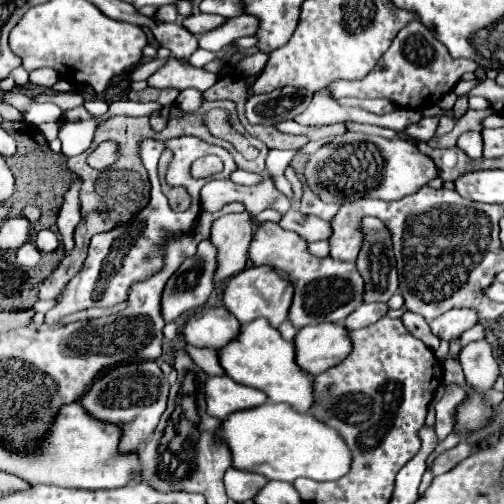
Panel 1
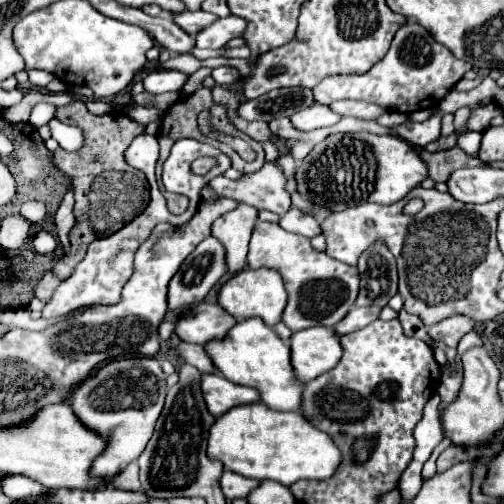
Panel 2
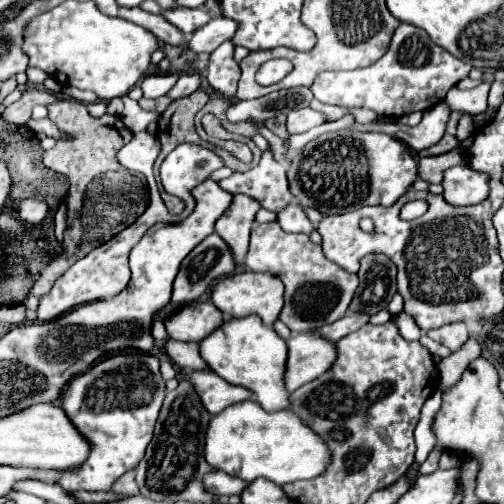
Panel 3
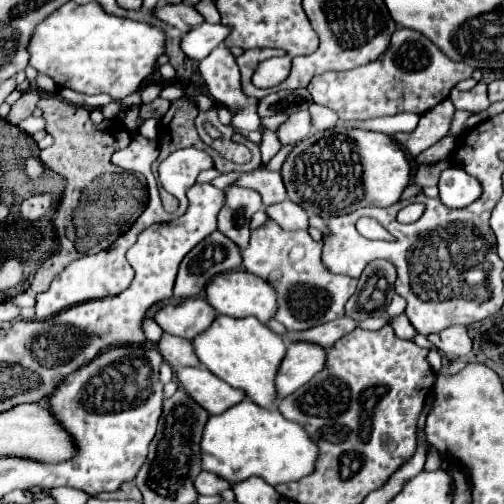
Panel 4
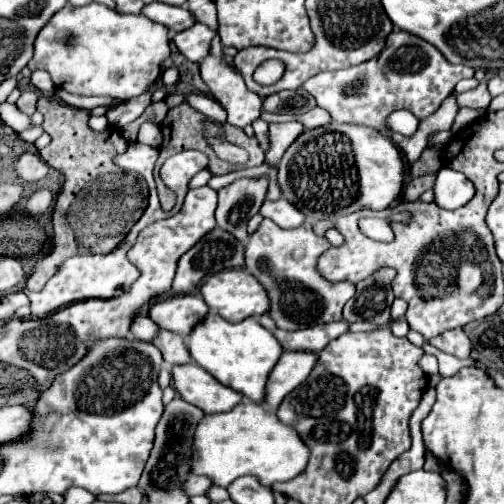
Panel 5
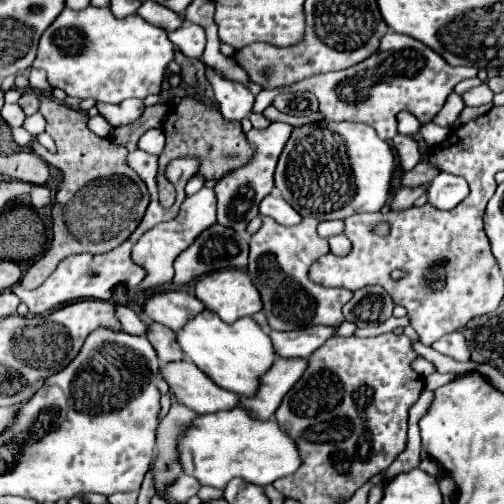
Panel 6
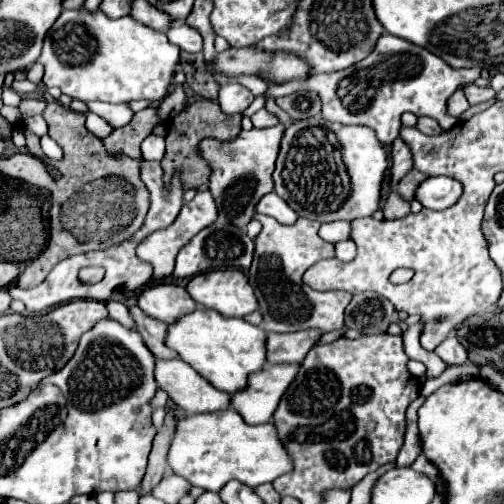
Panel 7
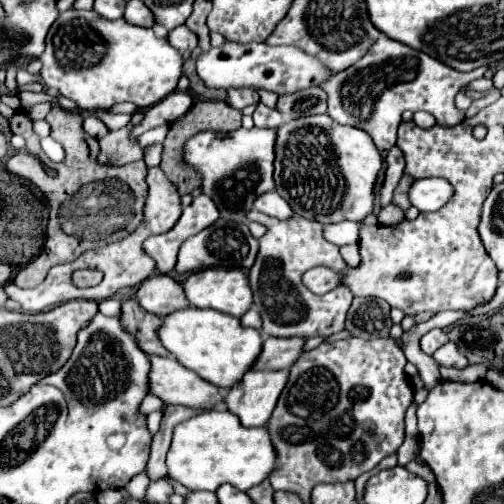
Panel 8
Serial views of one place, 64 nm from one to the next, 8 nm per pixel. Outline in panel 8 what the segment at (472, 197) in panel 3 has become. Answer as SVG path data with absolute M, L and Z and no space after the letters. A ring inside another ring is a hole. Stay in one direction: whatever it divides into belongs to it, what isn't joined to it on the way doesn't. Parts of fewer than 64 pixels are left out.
M422 178L412 182L408 190L410 204L420 212L434 212L442 208L452 196L452 186L444 178Z

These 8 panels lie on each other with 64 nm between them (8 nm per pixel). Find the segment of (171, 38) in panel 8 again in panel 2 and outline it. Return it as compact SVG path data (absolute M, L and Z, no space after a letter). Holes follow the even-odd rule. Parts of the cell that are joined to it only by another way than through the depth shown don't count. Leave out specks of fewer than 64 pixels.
M238 16L218 18L214 24L196 34L196 48L222 48L228 40L240 36L244 28L246 20Z

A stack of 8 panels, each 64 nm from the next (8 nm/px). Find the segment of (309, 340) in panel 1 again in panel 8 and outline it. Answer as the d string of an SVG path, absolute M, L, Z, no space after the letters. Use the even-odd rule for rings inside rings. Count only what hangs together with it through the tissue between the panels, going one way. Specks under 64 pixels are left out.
M286 370L246 372L244 380L224 396L226 410L238 416L246 428L264 426L276 406L276 400L288 380Z

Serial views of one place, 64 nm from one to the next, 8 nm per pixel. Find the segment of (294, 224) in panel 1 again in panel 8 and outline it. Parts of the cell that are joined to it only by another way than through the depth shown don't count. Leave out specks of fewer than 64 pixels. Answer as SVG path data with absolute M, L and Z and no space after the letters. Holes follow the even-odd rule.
M274 190L266 192L264 196L258 196L256 202L254 202L254 208L260 210L260 212L264 212L264 214L268 214L268 216L280 218L280 220L292 216L292 208L288 206L288 202L282 200L278 196L278 192L274 192Z

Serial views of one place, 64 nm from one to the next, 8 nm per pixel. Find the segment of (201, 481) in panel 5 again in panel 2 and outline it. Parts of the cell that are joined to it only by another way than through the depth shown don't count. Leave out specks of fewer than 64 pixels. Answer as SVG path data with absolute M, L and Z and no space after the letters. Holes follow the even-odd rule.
M228 470L220 476L220 488L222 488L222 492L224 492L224 496L228 500L232 500L232 498L246 498L248 492L252 488L256 488L256 486L258 486L256 480L242 478L240 474L232 474Z

